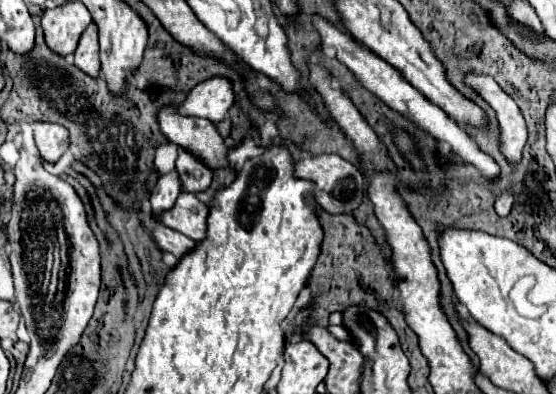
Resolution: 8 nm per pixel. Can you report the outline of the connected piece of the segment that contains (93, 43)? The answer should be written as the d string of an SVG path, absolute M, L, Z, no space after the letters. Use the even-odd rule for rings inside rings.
M89 23L87 29L83 31L79 45L75 49L75 65L89 73L91 77L99 75L101 61L99 61L99 31L95 23Z

